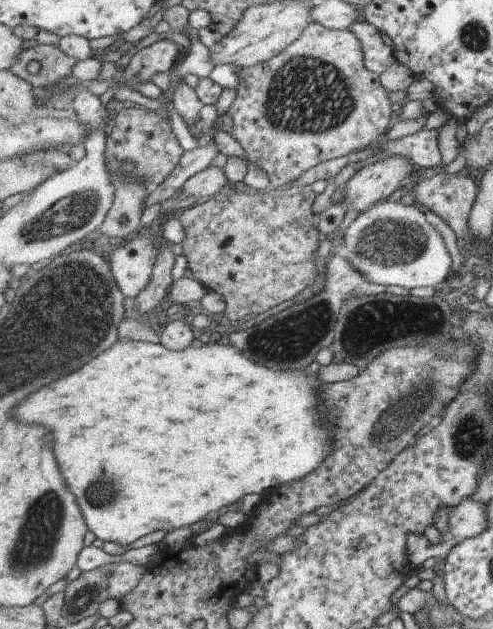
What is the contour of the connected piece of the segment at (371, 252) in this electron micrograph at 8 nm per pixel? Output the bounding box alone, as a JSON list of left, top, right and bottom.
[339,199,453,289]

